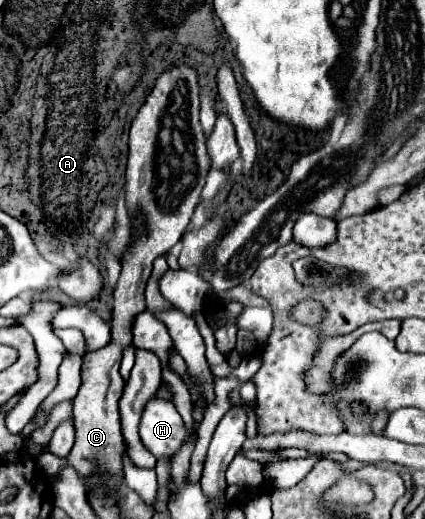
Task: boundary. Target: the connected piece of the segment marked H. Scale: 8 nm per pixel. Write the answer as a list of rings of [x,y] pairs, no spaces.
[[[151,397],[141,417],[139,435],[143,445],[149,449],[149,453],[153,453],[155,459],[165,457],[167,461],[171,461],[173,453],[177,453],[177,449],[181,449],[181,445],[189,441],[189,437],[197,439],[197,429],[185,429],[185,423],[173,403]]]

